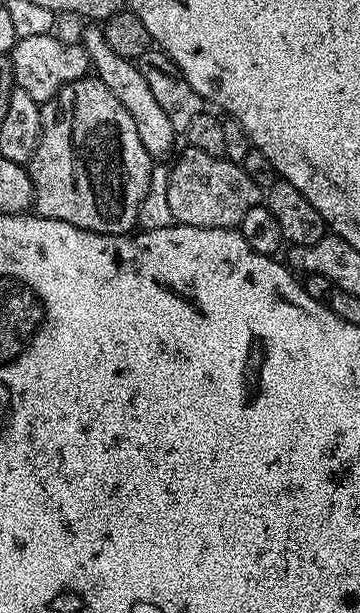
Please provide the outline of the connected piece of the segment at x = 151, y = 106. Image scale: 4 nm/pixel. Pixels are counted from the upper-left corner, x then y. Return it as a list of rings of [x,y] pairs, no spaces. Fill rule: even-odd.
[[[92,25],[89,27],[92,28],[86,33],[84,46],[95,76],[102,84],[108,86],[108,89],[120,101],[120,105],[128,110],[129,115],[136,123],[136,129],[145,151],[149,153],[153,160],[163,160],[160,158],[171,153],[174,143],[178,139],[177,131],[172,129],[172,121],[165,116],[164,109],[160,109],[158,106],[156,97],[153,96],[152,89],[149,88],[148,81],[144,80],[144,75],[140,73],[137,64],[133,60],[126,59],[113,52],[99,26]]]

